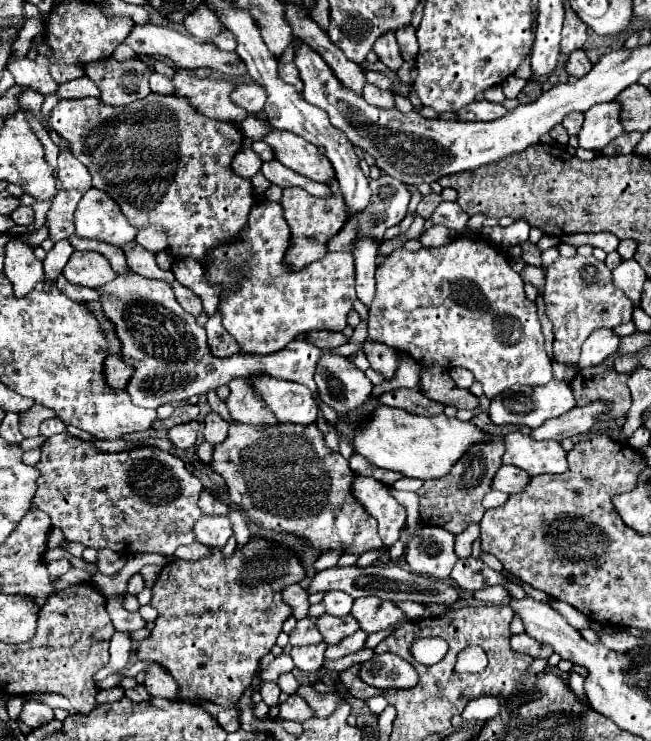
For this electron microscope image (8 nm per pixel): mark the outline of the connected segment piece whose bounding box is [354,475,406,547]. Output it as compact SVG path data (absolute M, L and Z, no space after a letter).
M356 477L354 493L358 501L368 509L368 513L378 521L378 535L386 547L392 547L398 537L400 529L406 521L406 509L398 499L390 493L390 487L380 483L374 477Z

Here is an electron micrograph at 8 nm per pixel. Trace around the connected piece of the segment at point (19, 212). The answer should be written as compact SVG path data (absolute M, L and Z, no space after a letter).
M18 207L16 211L12 211L10 217L14 219L16 225L30 225L34 221L34 211L32 207Z

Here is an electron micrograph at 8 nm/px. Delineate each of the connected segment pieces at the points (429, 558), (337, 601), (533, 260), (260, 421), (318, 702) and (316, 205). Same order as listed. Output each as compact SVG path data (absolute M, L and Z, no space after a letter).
M426 525L420 535L410 541L404 559L414 573L444 581L458 561L458 555L454 553L454 535L446 529Z
M328 591L324 593L324 599L322 599L322 605L326 607L326 613L332 615L332 617L344 617L350 613L350 607L352 607L352 597L348 597L346 593L340 593L340 591Z
M530 241L522 243L522 259L529 265L542 267L541 251Z
M236 379L230 385L230 397L226 399L230 417L240 423L250 425L276 425L278 421L272 417L272 413L266 411L266 405L252 393L248 379Z
M300 685L298 693L304 697L304 701L308 703L308 707L314 711L314 717L328 717L336 705L344 699L340 693L318 693L314 691L314 687L310 685Z
M330 185L330 189L334 191L334 197L330 197L330 199L314 197L308 191L304 191L302 187L284 189L280 205L284 207L284 217L292 231L292 245L288 247L286 257L284 257L286 269L298 271L298 269L310 265L312 261L318 261L320 257L326 255L326 249L328 251L350 251L352 249L352 237L356 237L356 229L352 229L352 225L344 225L344 199L340 197L338 185Z

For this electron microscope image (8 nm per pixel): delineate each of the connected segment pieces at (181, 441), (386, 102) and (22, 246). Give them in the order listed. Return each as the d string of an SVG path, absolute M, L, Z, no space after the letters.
M188 421L188 423L172 427L168 439L174 443L176 449L188 449L196 443L198 431L200 431L200 423L198 421Z
M364 85L362 97L364 97L368 103L372 103L372 105L376 105L376 107L382 107L382 109L394 107L394 99L392 99L394 95L392 95L390 91L378 89L376 85Z
M12 239L6 245L4 273L12 281L16 297L24 297L38 281L44 279L42 261L38 261L32 253L32 247L20 239Z

